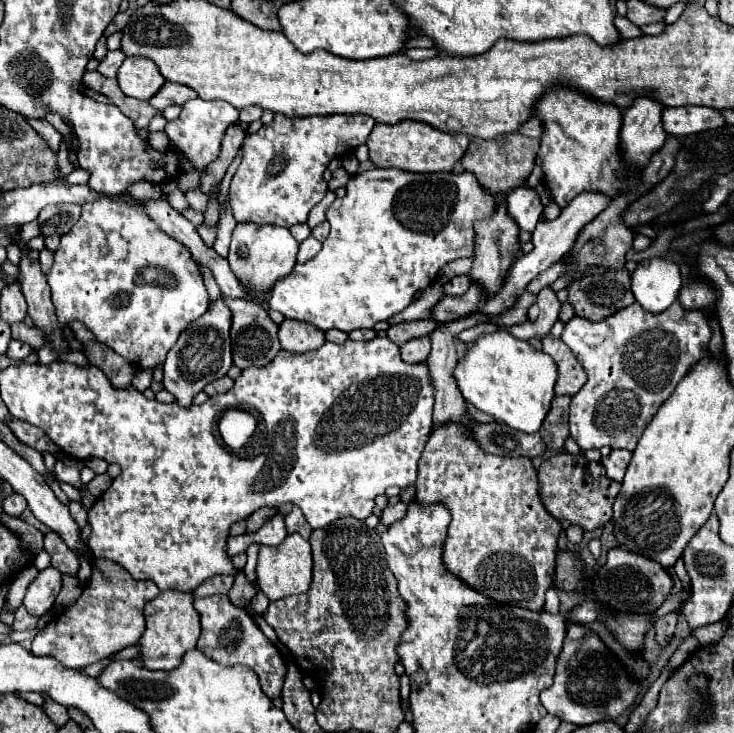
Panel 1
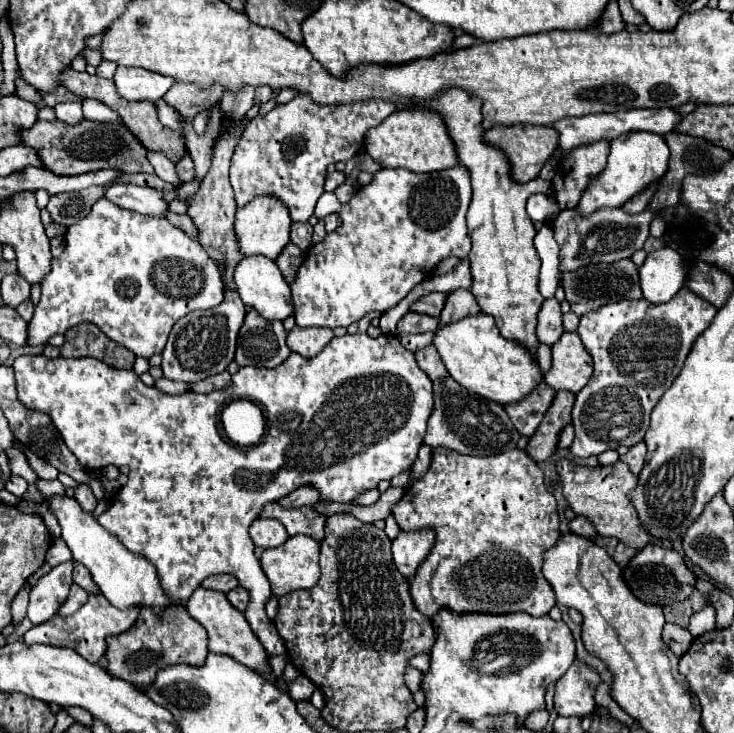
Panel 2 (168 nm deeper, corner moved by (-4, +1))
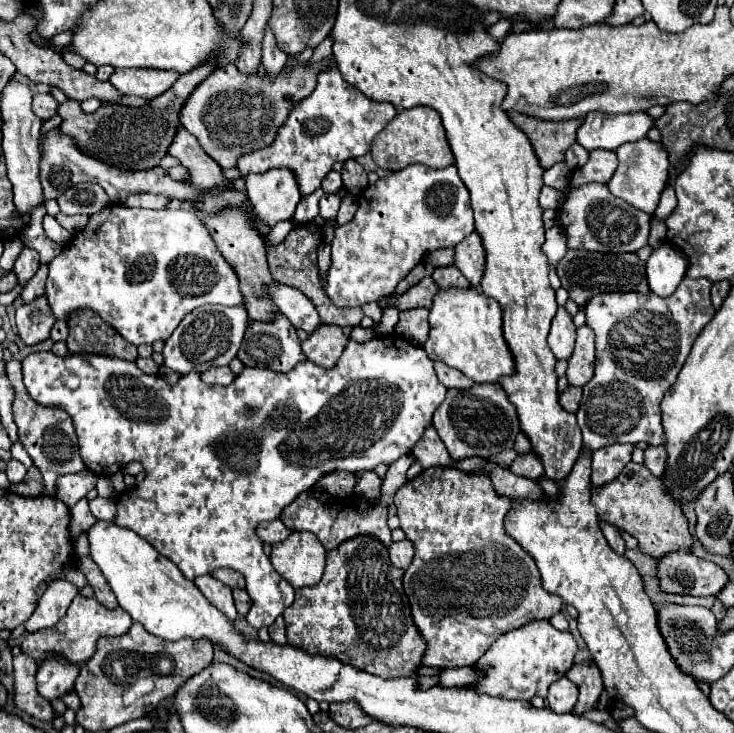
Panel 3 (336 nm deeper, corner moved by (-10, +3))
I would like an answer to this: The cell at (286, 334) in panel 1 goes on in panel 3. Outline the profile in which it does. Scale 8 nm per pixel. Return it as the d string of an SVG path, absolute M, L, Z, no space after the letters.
M321 324L315 332L311 332L301 342L301 348L303 348L303 354L307 356L307 360L311 360L323 368L331 368L339 360L345 344L347 344L347 336L341 332L339 326Z

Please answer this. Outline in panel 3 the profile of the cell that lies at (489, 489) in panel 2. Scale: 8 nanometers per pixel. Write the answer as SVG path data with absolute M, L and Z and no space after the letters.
M445 466L423 470L417 478L397 490L395 506L401 530L415 544L415 558L405 570L403 588L409 598L411 612L415 614L415 624L419 624L429 642L427 656L423 658L425 666L473 666L497 636L535 618L551 618L561 610L563 600L543 588L533 556L505 532L503 522L513 504L515 498L499 496L493 490L493 482L487 472L461 472Z

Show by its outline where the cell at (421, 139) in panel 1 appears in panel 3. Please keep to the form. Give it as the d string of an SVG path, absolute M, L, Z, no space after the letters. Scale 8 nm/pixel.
M415 106L411 110L401 110L373 140L371 156L377 166L391 172L401 170L409 164L423 164L429 168L447 168L453 164L453 152L445 138L441 116L437 110L429 106Z

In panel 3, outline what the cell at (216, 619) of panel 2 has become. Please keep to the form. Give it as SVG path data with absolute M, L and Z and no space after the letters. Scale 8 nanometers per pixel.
M199 576L195 580L195 586L203 592L203 596L217 608L221 610L229 620L237 620L237 610L233 604L233 596L231 596L231 588L227 588L225 584L219 584L219 580L215 580L213 576Z

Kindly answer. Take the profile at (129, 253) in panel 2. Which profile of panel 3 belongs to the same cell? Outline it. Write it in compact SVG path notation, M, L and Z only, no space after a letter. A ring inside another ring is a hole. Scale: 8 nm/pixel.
M115 202L107 204L97 214L91 214L85 228L77 232L61 254L51 260L47 276L47 302L57 320L67 320L72 312L89 308L127 342L139 346L153 344L157 340L165 342L183 316L203 304L237 306L243 304L243 298L233 268L223 260L207 228L203 228L199 216L195 216L189 206L183 206L181 210L145 210ZM177 288L183 288L183 296Z

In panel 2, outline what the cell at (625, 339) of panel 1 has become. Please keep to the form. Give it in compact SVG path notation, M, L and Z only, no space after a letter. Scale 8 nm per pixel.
M683 286L669 302L651 304L645 298L641 300L621 300L601 306L601 310L593 310L581 316L579 336L593 356L593 376L587 386L577 394L573 406L573 428L575 440L571 444L571 454L577 458L589 458L605 452L609 442L621 446L635 446L643 440L649 428L649 414L663 396L663 392L673 384L677 374L681 372L685 358L697 340L697 336L711 324L717 308L705 300L701 300L695 292Z

